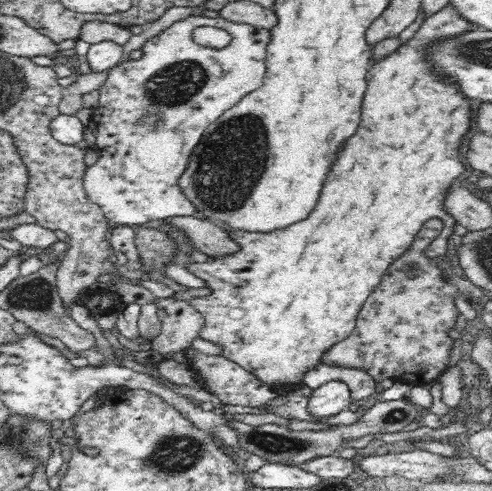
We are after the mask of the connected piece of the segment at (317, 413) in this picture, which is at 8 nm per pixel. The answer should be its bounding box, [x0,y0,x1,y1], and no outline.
[308,381,354,419]

